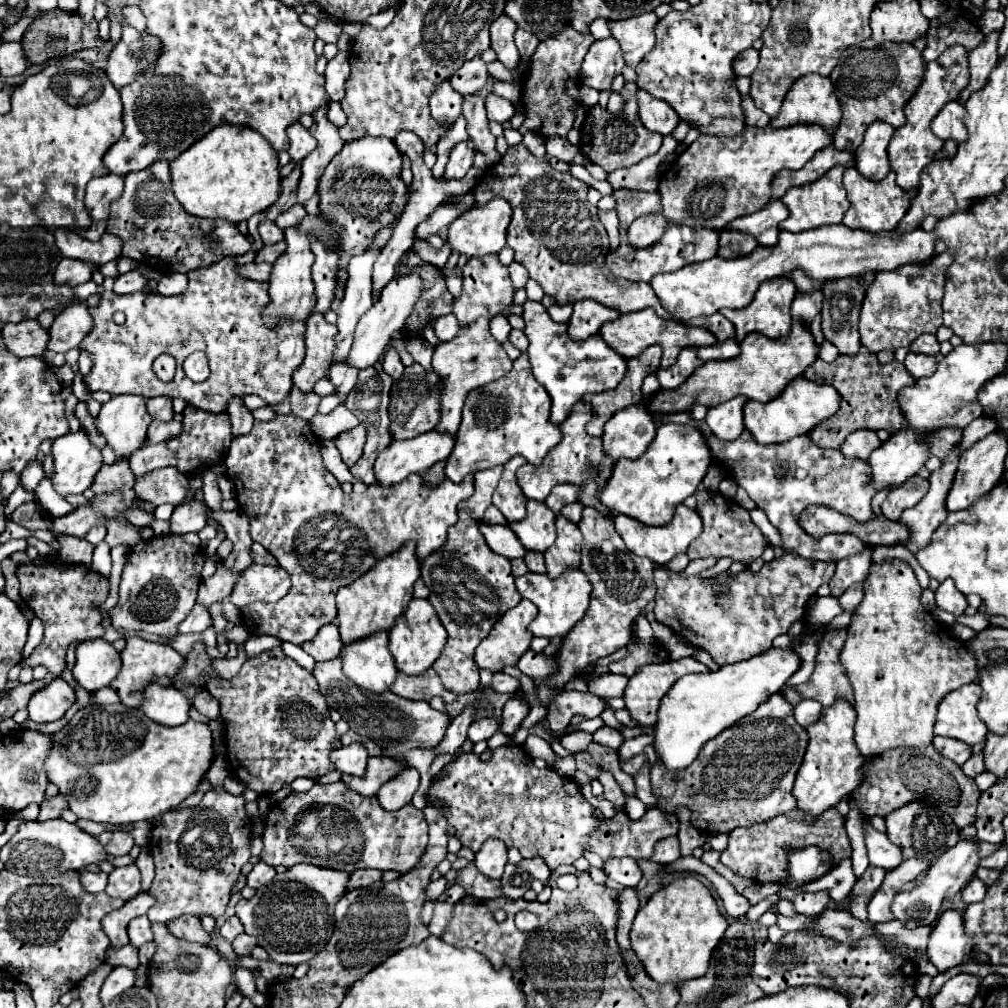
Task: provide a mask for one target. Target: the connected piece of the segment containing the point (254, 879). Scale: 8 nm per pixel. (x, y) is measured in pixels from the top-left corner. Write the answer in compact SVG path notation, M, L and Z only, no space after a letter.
M259 861L259 863L253 865L251 873L247 875L247 887L251 887L251 889L259 889L259 887L267 885L273 877L275 877L275 869L273 869L271 865Z

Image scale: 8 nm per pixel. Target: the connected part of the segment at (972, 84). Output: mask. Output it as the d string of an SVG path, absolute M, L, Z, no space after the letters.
M993 31L989 33L983 43L969 51L969 83L967 87L959 93L959 103L965 105L965 101L969 99L971 93L983 89L983 85L987 85L987 79L991 75L991 71L995 69L997 65L997 39L999 39L999 31Z

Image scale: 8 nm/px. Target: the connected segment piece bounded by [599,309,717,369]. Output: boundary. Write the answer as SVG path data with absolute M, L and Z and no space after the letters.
M643 309L639 313L625 313L621 315L619 319L615 321L609 321L601 327L599 335L607 341L607 345L611 349L615 349L619 355L623 355L625 359L629 357L637 357L645 347L649 345L659 345L663 349L663 357L661 357L661 367L667 369L675 363L679 351L683 347L703 347L703 345L713 345L717 339L713 333L709 333L707 329L703 327L689 327L689 325L683 325L683 323L675 323L675 321L667 321L667 319L661 319L657 317L657 313L653 309Z

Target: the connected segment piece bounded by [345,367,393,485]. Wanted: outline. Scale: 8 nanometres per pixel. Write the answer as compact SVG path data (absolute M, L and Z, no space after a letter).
M367 367L363 371L359 371L359 379L355 383L355 389L351 389L351 393L347 395L347 409L357 415L359 421L365 423L367 427L367 441L365 441L365 447L363 447L363 455L361 459L349 469L355 479L363 481L365 485L371 485L375 483L375 473L373 473L373 463L377 459L377 455L391 443L391 435L389 435L389 415L387 415L387 407L389 407L389 391L391 391L391 377L385 373L385 371L377 371L375 367Z

